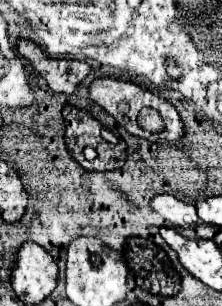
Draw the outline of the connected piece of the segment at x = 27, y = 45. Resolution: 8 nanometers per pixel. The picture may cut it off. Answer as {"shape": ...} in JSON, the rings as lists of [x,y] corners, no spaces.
{"shape":[[[20,40],[18,52],[32,62],[36,72],[46,78],[48,86],[60,94],[74,94],[82,80],[90,74],[90,66],[80,60],[56,60],[42,52],[42,48],[30,40]]]}

